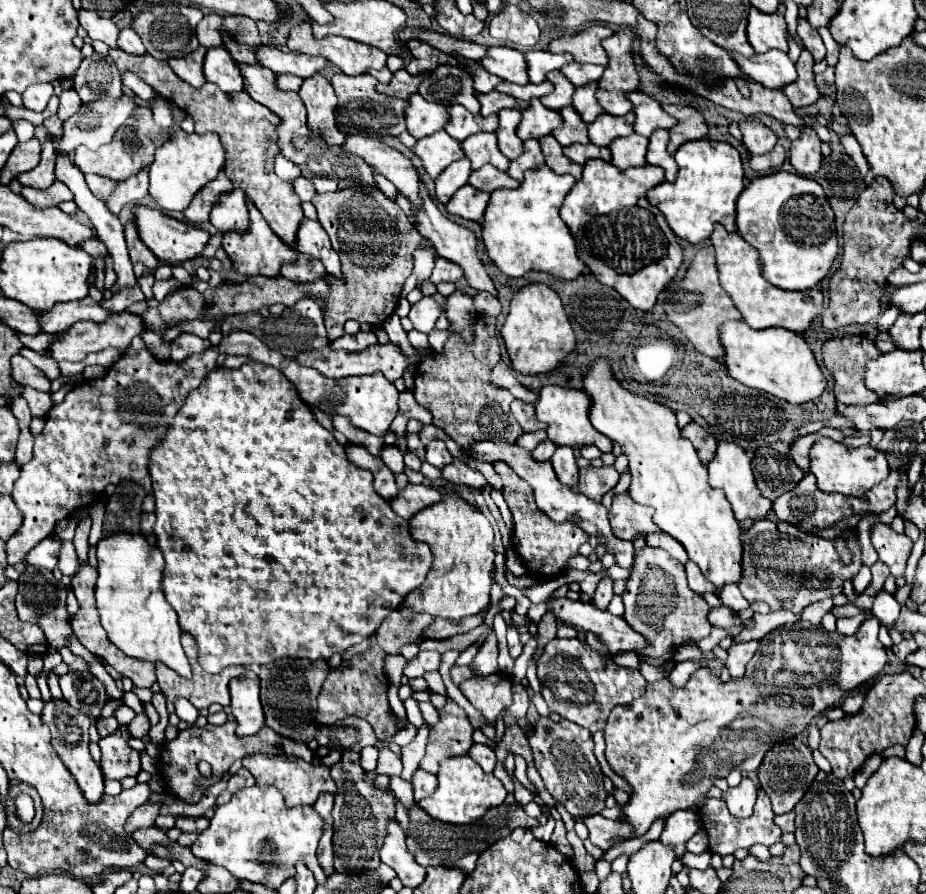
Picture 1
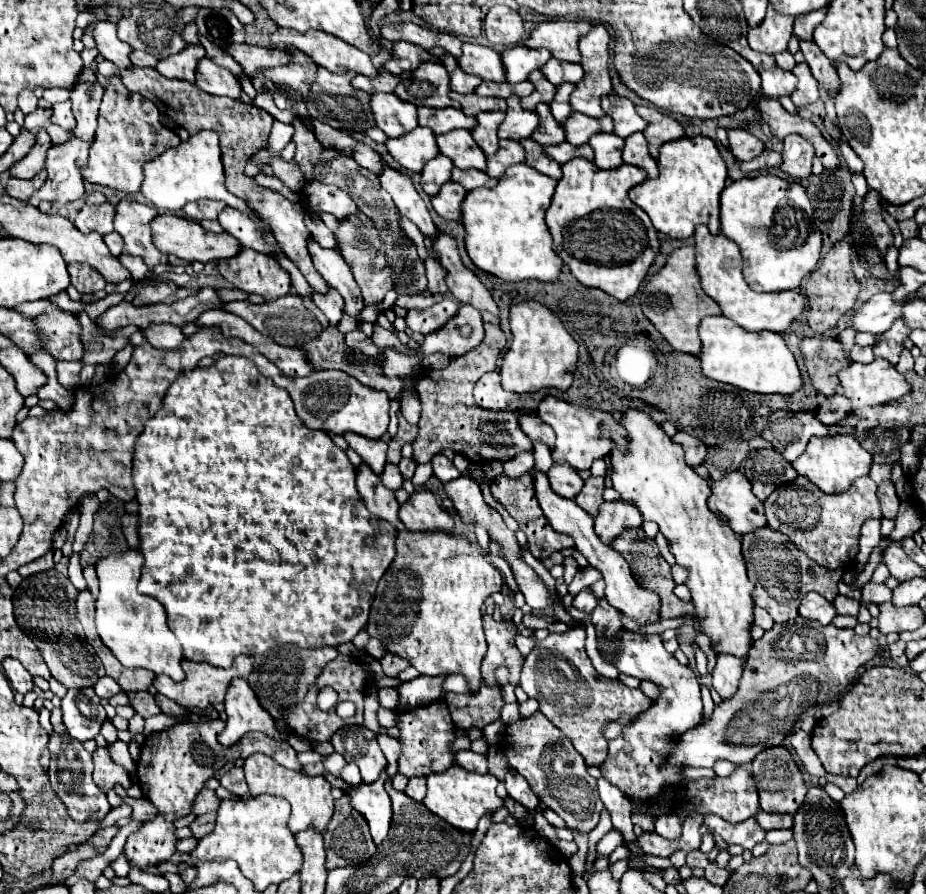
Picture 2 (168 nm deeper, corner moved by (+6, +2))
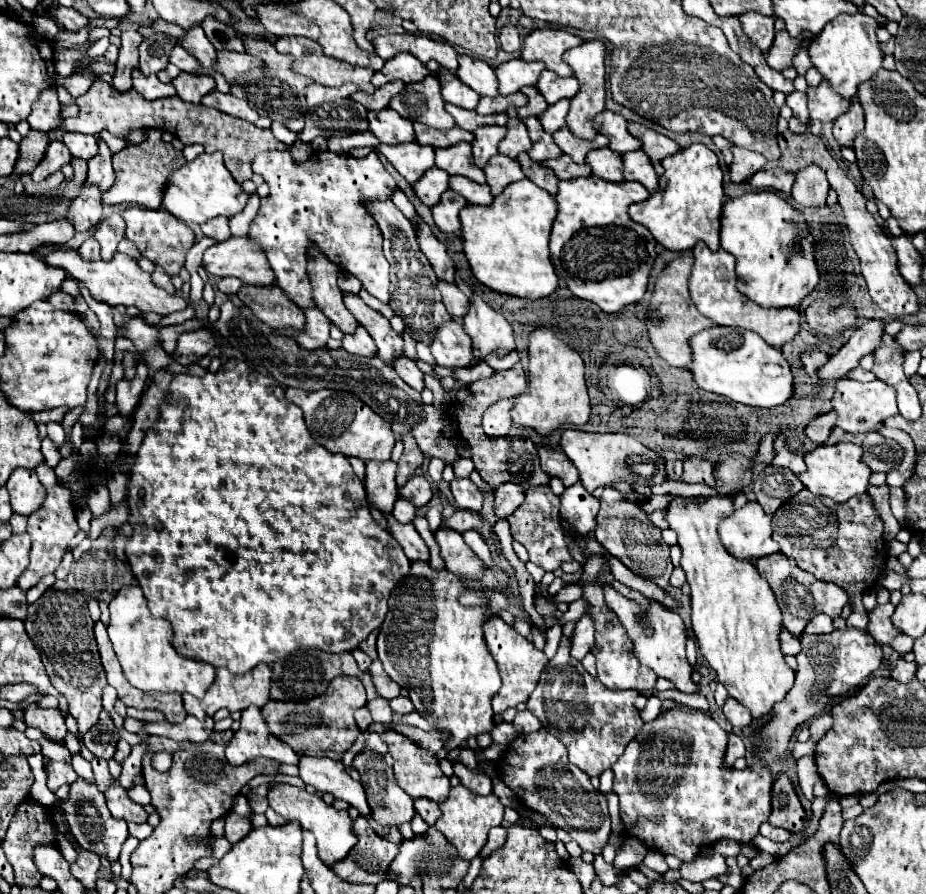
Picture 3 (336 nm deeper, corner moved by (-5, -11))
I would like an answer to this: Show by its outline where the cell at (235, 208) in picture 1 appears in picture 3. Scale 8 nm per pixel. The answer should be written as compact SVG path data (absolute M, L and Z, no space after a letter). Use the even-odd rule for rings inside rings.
M275 150L255 156L251 166L253 172L263 176L265 182L269 184L271 202L261 202L257 218L251 222L249 236L257 240L265 250L267 260L275 270L277 286L283 288L283 292L287 294L287 298L291 298L291 302L295 302L303 310L313 306L311 282L307 276L307 252L313 246L317 246L317 250L323 252L343 272L355 276L371 296L379 298L381 302L389 302L389 264L381 250L383 238L379 236L379 226L375 224L373 216L367 212L365 204L371 200L391 198L391 192L397 190L397 184L393 176L383 168L379 154L375 150L365 158L353 158L351 154L333 154L329 150L323 150L323 152L315 152L305 162L295 162L289 152Z

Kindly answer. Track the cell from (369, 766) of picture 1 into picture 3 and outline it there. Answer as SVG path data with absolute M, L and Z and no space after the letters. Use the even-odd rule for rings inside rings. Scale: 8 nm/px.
M249 706L241 712L241 726L227 744L225 757L231 766L241 766L253 758L269 758L279 764L299 762L299 756L287 744L269 734L257 706Z

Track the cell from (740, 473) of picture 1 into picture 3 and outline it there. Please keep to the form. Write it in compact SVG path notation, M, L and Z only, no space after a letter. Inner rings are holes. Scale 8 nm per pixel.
M747 502L741 510L735 510L729 518L725 518L719 526L719 536L725 550L739 560L755 562L763 556L779 552L779 544L771 538L771 516L767 516L757 502Z

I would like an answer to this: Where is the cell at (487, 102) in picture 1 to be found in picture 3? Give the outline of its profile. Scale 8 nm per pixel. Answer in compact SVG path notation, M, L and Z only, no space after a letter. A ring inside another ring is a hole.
M445 104L445 108L447 108L447 112L455 118L457 126L463 128L463 130L473 132L473 130L479 128L479 126L493 124L493 118L489 118L489 116L479 116L475 110L463 110L463 108L457 108L457 106L453 106L453 104Z

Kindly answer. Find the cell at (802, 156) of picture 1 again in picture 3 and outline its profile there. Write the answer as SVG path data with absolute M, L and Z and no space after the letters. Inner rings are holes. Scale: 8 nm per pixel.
M809 164L797 174L797 180L793 184L793 200L801 206L825 206L829 192L829 182L825 178L825 172Z

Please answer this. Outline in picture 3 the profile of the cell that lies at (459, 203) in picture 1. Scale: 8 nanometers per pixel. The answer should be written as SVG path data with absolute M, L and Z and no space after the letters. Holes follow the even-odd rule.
M451 190L443 192L443 198L439 200L439 204L435 204L435 206L431 208L435 226L437 226L441 232L459 234L459 232L461 232L459 212L461 212L463 206L467 206L467 202L463 200L463 196L459 196L457 192L451 192Z

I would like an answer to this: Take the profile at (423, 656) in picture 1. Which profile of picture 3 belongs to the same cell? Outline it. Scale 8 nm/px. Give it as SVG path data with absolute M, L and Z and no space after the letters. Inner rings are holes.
M373 660L371 662L371 666L367 668L367 672L371 674L371 678L373 678L373 684L375 684L375 690L377 690L377 694L381 696L381 698L385 698L385 700L391 700L391 698L395 698L395 696L399 696L399 686L383 672L383 668L381 668L381 664L379 664L379 660Z

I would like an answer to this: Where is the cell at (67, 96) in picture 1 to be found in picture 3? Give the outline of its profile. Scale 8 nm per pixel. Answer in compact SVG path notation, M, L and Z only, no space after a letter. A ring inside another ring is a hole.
M65 132L63 144L69 148L73 158L81 160L91 160L97 154L97 138L89 134L79 134L79 132Z

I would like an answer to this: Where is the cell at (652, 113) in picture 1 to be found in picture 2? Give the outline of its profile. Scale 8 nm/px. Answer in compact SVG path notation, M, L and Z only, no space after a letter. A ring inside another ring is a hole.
M616 93L602 99L602 109L614 119L614 133L620 137L628 137L648 127L646 121L636 113L636 105L626 97L618 97Z

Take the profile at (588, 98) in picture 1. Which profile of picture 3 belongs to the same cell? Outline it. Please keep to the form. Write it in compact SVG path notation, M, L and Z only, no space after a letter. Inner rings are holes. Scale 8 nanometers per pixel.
M559 100L555 104L551 104L547 108L547 112L543 112L543 116L537 116L543 130L547 130L549 134L557 132L559 128L565 126L565 116L567 116L567 110L569 110L569 100Z

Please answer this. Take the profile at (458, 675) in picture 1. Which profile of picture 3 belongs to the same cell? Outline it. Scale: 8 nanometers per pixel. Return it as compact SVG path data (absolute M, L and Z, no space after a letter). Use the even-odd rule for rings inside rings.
M397 696L397 698L393 698L393 700L389 702L389 706L391 706L391 710L393 710L395 714L399 714L399 716L403 716L403 714L409 714L409 712L413 710L413 704L411 704L411 700L409 700L409 698L403 698L403 696Z

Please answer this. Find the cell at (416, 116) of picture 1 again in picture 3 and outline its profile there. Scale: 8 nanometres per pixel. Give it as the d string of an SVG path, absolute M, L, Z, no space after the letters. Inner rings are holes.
M391 108L379 112L367 112L367 122L369 122L369 132L383 144L403 144L415 140L413 124L401 118Z

